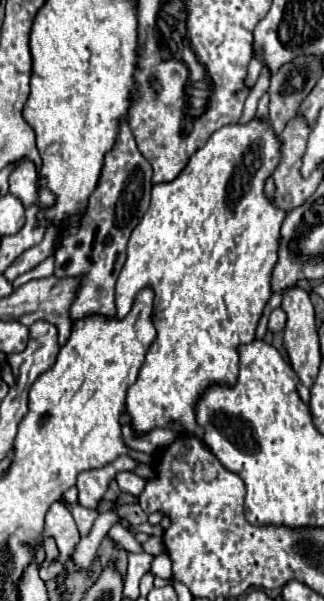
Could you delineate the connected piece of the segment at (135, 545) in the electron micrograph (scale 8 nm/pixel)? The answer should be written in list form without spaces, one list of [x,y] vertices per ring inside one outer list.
[[[118,523],[110,527],[108,537],[114,539],[114,541],[118,541],[118,543],[122,543],[122,547],[124,547],[126,551],[130,551],[130,553],[142,553],[142,547],[140,547],[140,543],[134,539],[134,535],[132,535],[130,531],[126,531],[126,529],[124,529],[122,525],[118,525]]]

